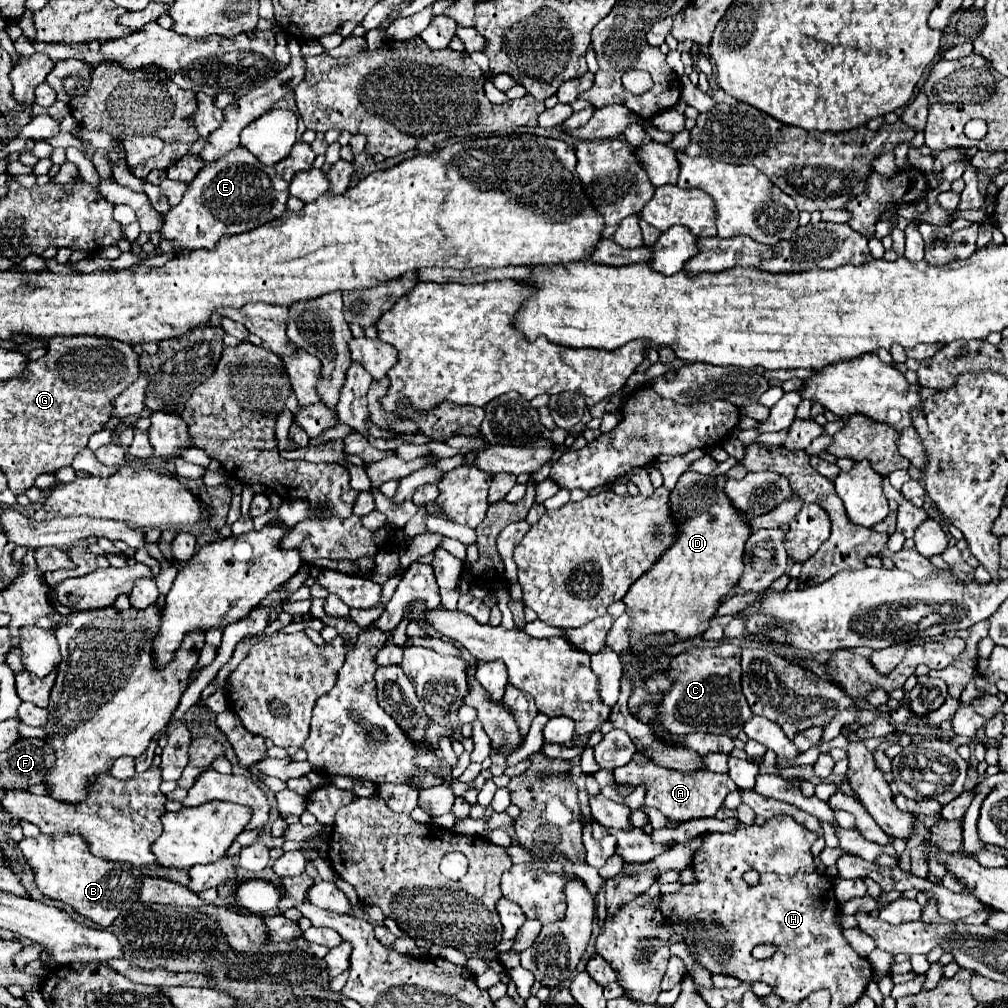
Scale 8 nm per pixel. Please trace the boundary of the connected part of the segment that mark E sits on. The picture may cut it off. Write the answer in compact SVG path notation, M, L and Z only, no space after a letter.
M298 141L292 147L292 153L272 167L260 163L242 145L222 155L218 161L206 163L188 185L184 199L166 213L158 251L172 255L174 251L192 251L200 247L214 249L222 235L244 233L280 217L290 197L288 187L292 177L296 171L312 169L314 157L310 145Z

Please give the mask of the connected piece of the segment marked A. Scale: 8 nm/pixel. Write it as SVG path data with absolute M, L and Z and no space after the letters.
M640 751L634 755L634 759L628 765L614 769L614 781L616 785L630 785L630 787L644 785L646 787L644 805L654 807L666 817L678 821L688 821L694 817L714 817L716 811L722 807L724 797L738 789L736 783L728 777L728 773L714 773L708 769L682 773L676 769L656 765L648 755Z

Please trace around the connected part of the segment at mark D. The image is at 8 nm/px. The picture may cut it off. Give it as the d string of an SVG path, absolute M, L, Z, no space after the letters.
M686 471L670 491L670 513L676 521L676 537L660 559L624 595L626 613L632 617L630 645L634 653L656 653L658 649L642 643L644 635L674 631L686 641L698 637L718 603L728 595L744 571L744 543L752 535L750 521L740 515L714 475Z

